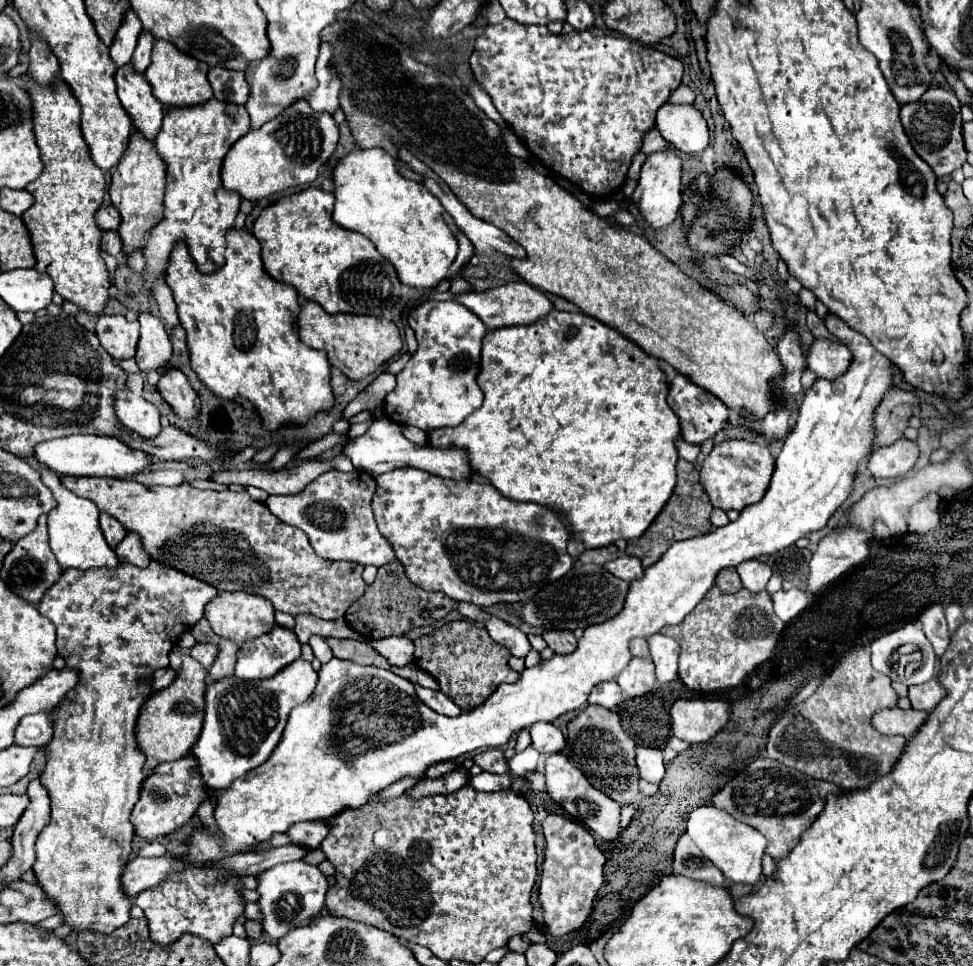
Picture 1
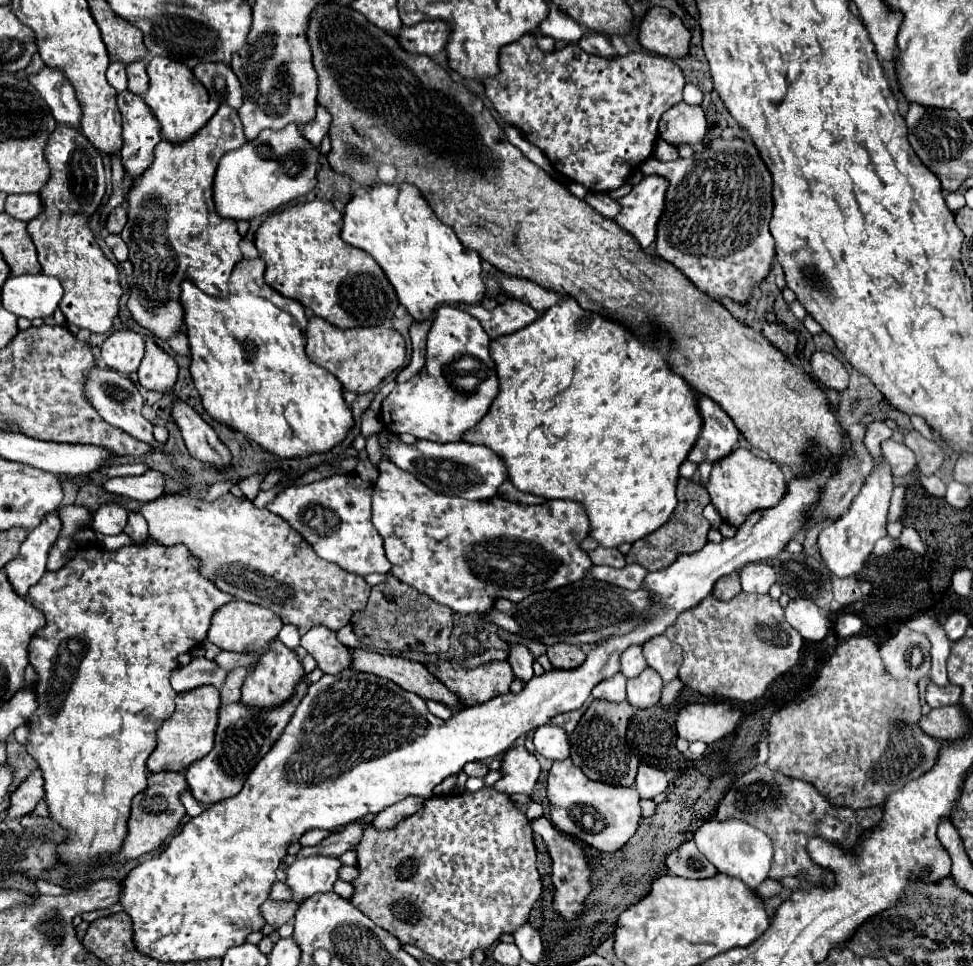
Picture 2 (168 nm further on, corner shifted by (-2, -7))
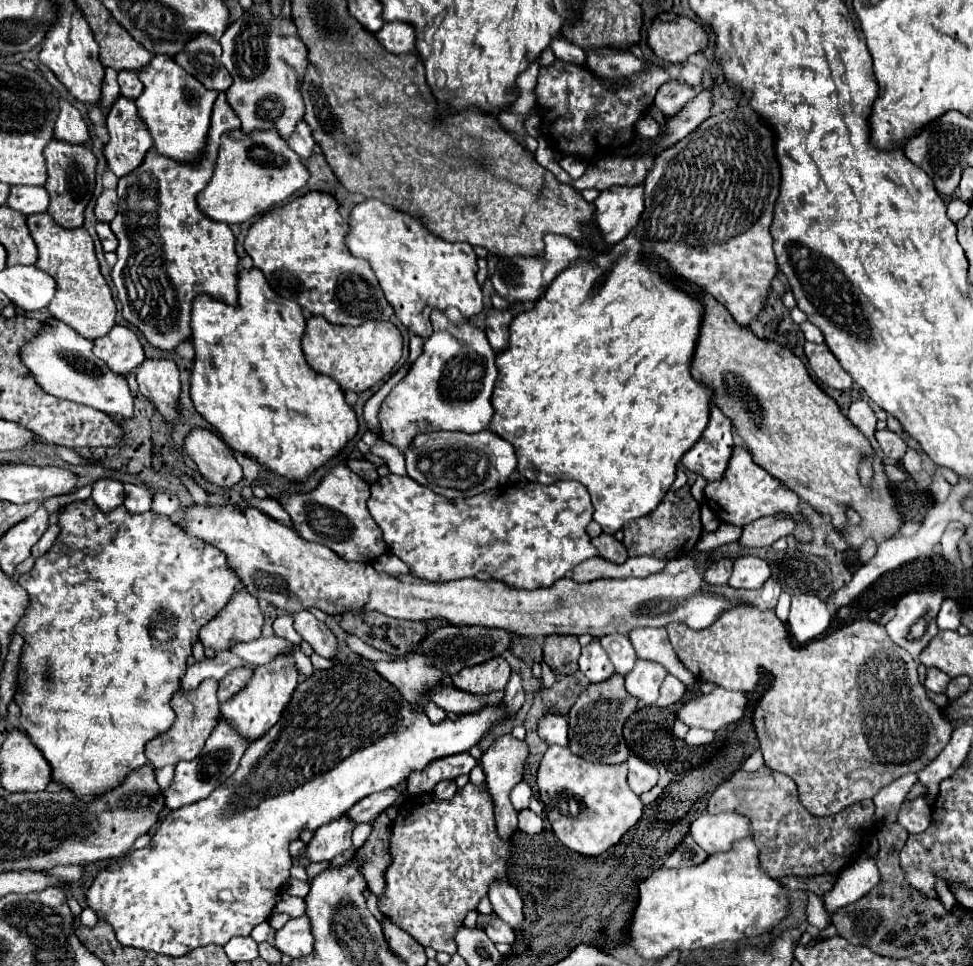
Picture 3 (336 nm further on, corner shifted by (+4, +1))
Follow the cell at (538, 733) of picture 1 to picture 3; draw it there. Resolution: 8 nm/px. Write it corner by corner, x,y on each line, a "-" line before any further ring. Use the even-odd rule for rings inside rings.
543,715
537,723
537,735
547,745
567,745
567,719
563,715

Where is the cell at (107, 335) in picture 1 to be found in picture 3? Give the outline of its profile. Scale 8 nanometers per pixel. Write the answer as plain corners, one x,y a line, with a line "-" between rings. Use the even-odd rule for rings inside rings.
115,325
107,335
95,339
93,343
95,357
105,361
119,375
133,371
145,359
137,333
125,325

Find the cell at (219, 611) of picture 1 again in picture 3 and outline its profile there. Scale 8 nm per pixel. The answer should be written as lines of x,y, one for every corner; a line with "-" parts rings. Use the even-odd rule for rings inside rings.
245,589
235,591
233,599
215,615
209,623
205,623
199,631
199,639
205,647
215,651
225,651
235,643
253,641
261,637
263,613
253,595

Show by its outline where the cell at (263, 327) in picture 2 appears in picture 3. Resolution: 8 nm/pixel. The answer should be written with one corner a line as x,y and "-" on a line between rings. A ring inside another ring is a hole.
257,267
239,271
237,289
239,289
239,303
237,305
225,305
225,303
221,303
217,299
211,299
209,295
197,295
195,301
193,301
193,311
191,311
191,331
193,331
191,333
191,345
195,349
195,359
193,359
191,379
189,379
189,383
191,383
191,399
193,399
193,405
195,405
195,411
205,421
209,421
223,435
225,443
231,449
255,457
263,467
271,469
273,473
279,473
279,475
283,475
287,479
299,479
301,481
315,467
323,465
329,457
337,455
347,445
347,441
355,437
355,433
357,433
357,417
355,417
355,411
345,403
343,391
341,391
339,383
335,383
327,375
321,375
321,373
313,371
309,367
309,363
305,361
303,351
301,351
301,337
303,337
303,331
305,331
305,317
301,313
301,305
297,301
293,301
293,299
285,299
281,295
275,295
275,291
269,287
265,275

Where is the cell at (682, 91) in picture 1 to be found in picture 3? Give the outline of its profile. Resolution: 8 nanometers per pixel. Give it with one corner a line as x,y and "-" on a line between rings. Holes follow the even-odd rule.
685,63
685,65
681,67
681,71
679,71
679,79
681,79
683,83
691,85
691,87
697,87
697,85
701,83
701,75
703,75
701,67
689,65
689,63

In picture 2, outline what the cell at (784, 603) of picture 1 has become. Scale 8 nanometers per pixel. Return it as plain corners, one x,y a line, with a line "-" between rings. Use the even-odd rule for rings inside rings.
793,599
785,609
785,617
803,639
821,641
831,625
831,619
809,599

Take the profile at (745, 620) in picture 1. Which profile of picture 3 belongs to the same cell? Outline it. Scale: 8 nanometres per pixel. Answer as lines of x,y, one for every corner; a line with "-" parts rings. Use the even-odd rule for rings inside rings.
735,603
723,611
711,627
701,631
693,631
683,623
669,623
665,629
679,661
697,681
715,683
733,691
751,691
757,687
763,671
775,675
773,685
755,708
753,726
761,751
765,749
765,765
789,775
797,783
799,799
809,813
819,817
835,815
847,805
873,799
881,787
905,773
921,771
943,751
949,743
953,725
941,715
939,707
927,699
925,687
919,683
917,663
889,639
884,626
868,619
856,620
801,649
791,647
785,626
773,609
761,611
745,603
-
827,645
833,645
835,653
829,653
-
853,677
855,685
851,681
-
775,751
779,757
773,755

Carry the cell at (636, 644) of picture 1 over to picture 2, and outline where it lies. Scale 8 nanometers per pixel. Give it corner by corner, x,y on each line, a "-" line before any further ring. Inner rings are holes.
631,645
621,653
621,673
627,679
637,677
645,667
647,667
647,663
645,663
645,657
643,657
643,651
639,645

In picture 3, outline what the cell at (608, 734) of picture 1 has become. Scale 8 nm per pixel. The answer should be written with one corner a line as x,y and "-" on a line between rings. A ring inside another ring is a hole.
613,675
611,679
589,685
569,711
569,749
581,755
585,761
593,763
625,763
629,759
629,749
623,739
623,723
631,713
637,711
637,699
627,695
623,687
623,675

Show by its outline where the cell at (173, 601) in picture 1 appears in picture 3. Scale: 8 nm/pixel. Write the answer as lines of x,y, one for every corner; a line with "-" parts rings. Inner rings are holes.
85,499
85,501
75,501
67,505
57,525
61,527
61,533
55,545
35,561
29,573
23,573
17,579
17,583
29,593
29,607
25,611
25,617
17,625
17,633
25,639
23,653
21,653
19,687
15,693
15,703
21,709
17,729
23,731
31,739
31,743
43,753
43,757
51,765
51,777
55,783
61,783
63,789
71,791
79,799
93,801
103,793
111,791
113,787
119,787
131,771
145,765
147,761
143,755
145,743
165,733
173,725
175,711
171,709
169,701
171,701
171,695
179,691
179,677
187,669
185,661
191,655
191,645
193,641
197,641
199,629
207,621
211,621
231,599
239,579
229,571
227,557
223,551
219,551
209,543
203,543
201,539
187,537
181,527
171,523
171,519
155,517
151,511
141,515
129,515
121,505
111,513
101,513
93,503
93,499

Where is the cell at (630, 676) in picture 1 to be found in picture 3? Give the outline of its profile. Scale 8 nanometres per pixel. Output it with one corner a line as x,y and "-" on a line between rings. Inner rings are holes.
637,659
633,671
625,675
625,689
629,695
637,697
641,703
655,705
659,697
659,687
665,675
667,671
659,663

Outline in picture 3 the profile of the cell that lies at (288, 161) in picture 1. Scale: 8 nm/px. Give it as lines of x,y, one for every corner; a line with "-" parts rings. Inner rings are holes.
269,129
269,131
251,131
249,135
243,131
231,131
225,133
221,137
221,147
219,147
219,157
215,163
215,171
211,181
207,183
207,187
199,193
197,203
199,209
215,221
223,221
223,223
243,223
247,219
251,219
255,213
263,213
267,211
271,205
283,203
289,195
293,195
297,189
301,189
309,179
309,171
307,167
301,163
299,155
287,147
287,141
281,139
281,135
277,135
277,131

